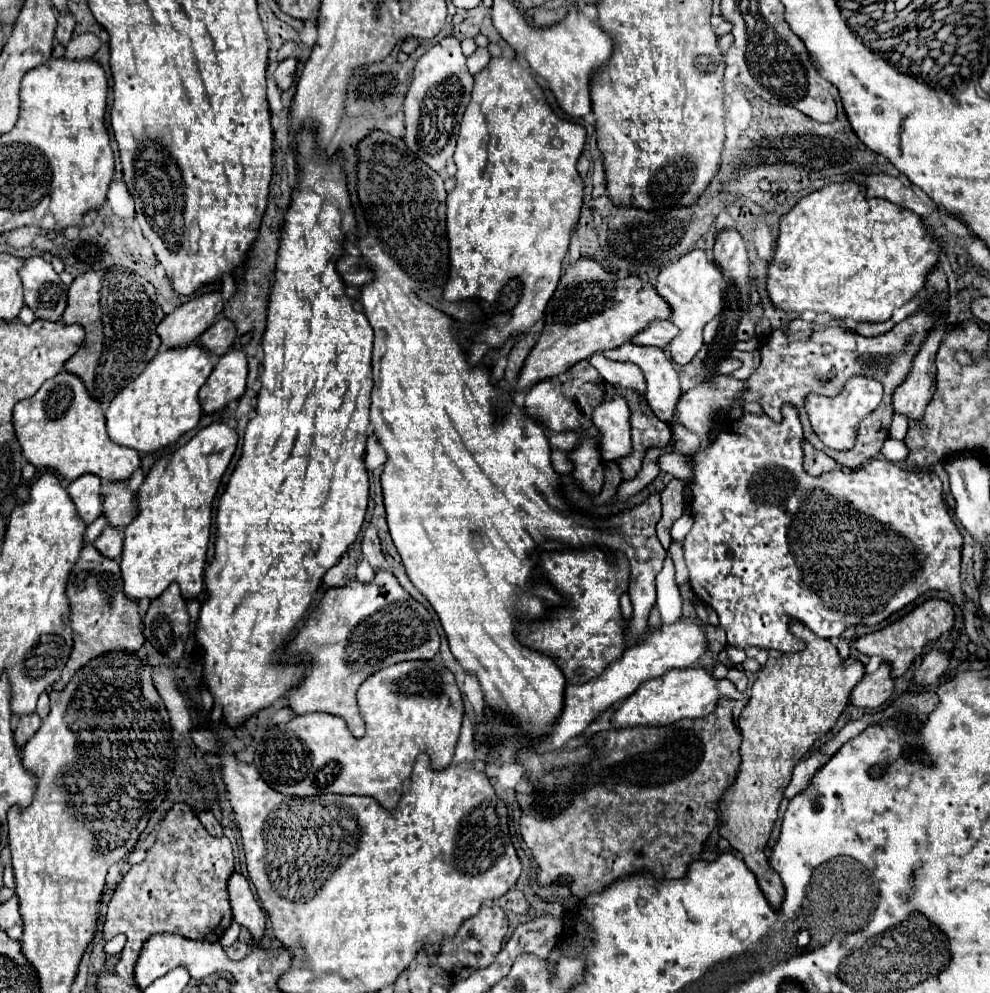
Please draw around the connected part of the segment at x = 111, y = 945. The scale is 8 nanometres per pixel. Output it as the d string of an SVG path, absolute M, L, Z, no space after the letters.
M116 935L116 937L112 937L110 941L106 941L104 951L106 951L108 955L118 955L118 953L124 949L124 943L126 943L126 937L124 937L124 935Z

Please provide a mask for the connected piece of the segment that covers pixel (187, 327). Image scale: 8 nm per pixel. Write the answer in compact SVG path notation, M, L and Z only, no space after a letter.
M206 293L202 297L196 297L182 307L178 307L174 313L166 315L166 319L160 321L156 327L156 333L166 347L186 347L194 343L200 333L204 333L214 319L222 313L224 301L220 293Z

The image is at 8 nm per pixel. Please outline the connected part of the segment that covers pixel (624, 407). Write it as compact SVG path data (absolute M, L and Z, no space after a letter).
M600 381L604 385L604 401L594 409L594 425L602 431L602 439L600 439L600 449L602 449L602 459L604 461L612 461L616 463L618 459L626 457L632 453L632 439L630 439L630 409L628 403L622 395L618 395L614 391L614 385L606 385L604 381Z

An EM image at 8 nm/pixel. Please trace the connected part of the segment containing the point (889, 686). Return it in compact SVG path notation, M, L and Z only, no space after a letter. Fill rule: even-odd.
M882 663L878 671L866 675L850 693L850 703L860 709L874 709L890 699L894 689L894 679L890 677L890 665Z

